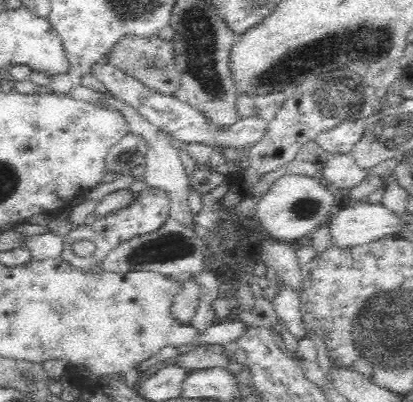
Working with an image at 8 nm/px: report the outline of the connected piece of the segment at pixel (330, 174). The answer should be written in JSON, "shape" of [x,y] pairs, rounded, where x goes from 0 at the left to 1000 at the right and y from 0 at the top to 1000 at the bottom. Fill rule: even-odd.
{"shape":[[[847,383],[797,393],[782,428],[785,455],[806,470],[855,470],[901,430],[889,418],[874,418]]]}

